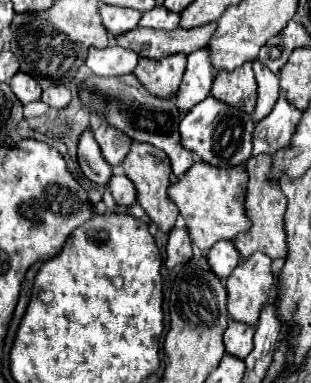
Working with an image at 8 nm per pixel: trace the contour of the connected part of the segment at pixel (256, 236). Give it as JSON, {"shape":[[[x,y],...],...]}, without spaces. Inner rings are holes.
{"shape":[[[250,157],[246,161],[248,171],[248,189],[246,189],[246,217],[252,221],[250,229],[238,237],[234,237],[236,251],[240,253],[240,261],[248,259],[254,251],[266,253],[270,259],[284,259],[286,257],[286,239],[282,237],[282,217],[286,211],[286,197],[282,195],[280,187],[268,181],[272,169],[272,157]]]}

